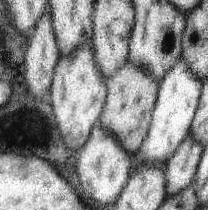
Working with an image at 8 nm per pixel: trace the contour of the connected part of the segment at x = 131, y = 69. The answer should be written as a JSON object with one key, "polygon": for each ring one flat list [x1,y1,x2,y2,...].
{"polygon":[[128,61,124,68,106,79,105,85,108,87,108,100,101,114,99,127,117,138,122,149,133,156,149,134,157,93,160,91,160,80,154,78,145,68]]}

